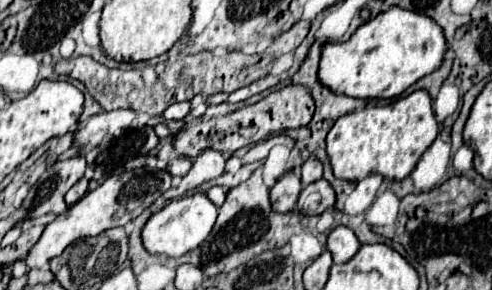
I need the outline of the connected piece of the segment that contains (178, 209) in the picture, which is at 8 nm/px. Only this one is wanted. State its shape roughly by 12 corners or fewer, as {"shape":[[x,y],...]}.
{"shape":[[205,193],[173,199],[147,219],[149,253],[181,257],[207,239],[217,207]]}

